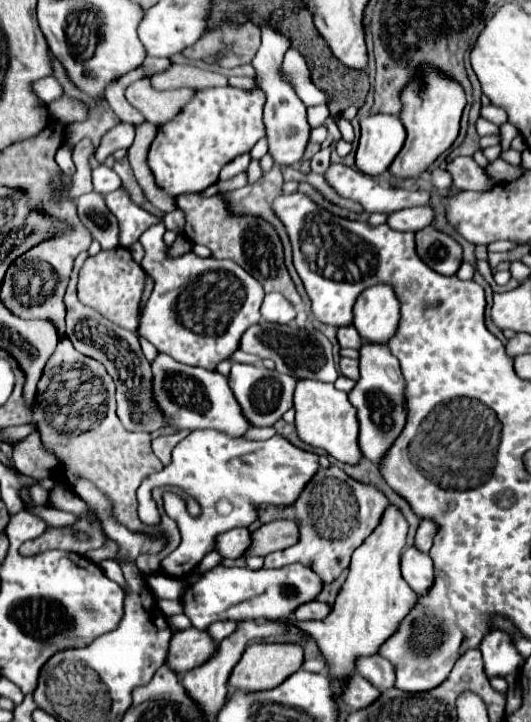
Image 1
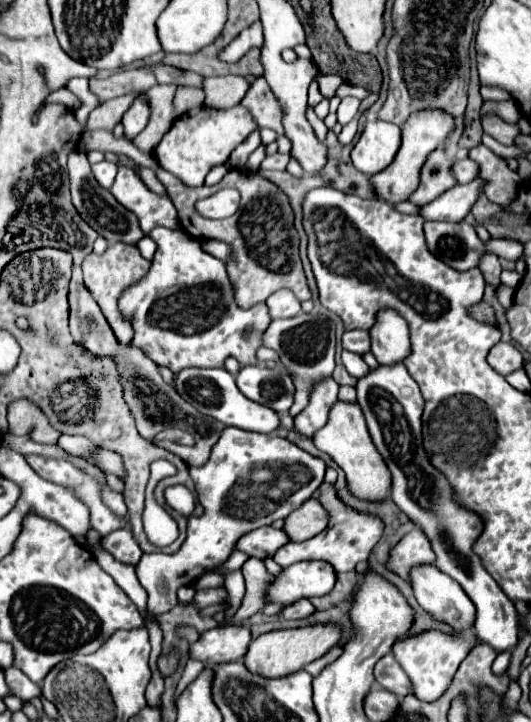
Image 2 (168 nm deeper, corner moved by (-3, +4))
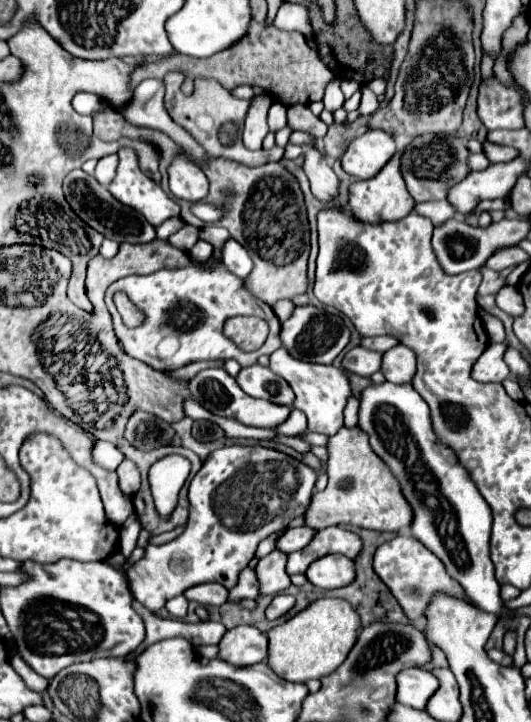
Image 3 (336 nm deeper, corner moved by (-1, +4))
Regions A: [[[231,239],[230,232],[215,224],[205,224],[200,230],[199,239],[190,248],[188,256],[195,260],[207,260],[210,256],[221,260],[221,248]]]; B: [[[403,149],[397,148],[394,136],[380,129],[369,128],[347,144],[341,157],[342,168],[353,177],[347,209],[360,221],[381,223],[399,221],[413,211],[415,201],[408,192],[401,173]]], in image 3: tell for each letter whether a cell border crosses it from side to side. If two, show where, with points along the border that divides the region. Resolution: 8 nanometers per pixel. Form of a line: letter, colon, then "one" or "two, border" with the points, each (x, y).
A: two, border (199, 239), (203, 238), (211, 245), (213, 248), (211, 255)
B: two, border (398, 149), (373, 176), (366, 179), (353, 179)

